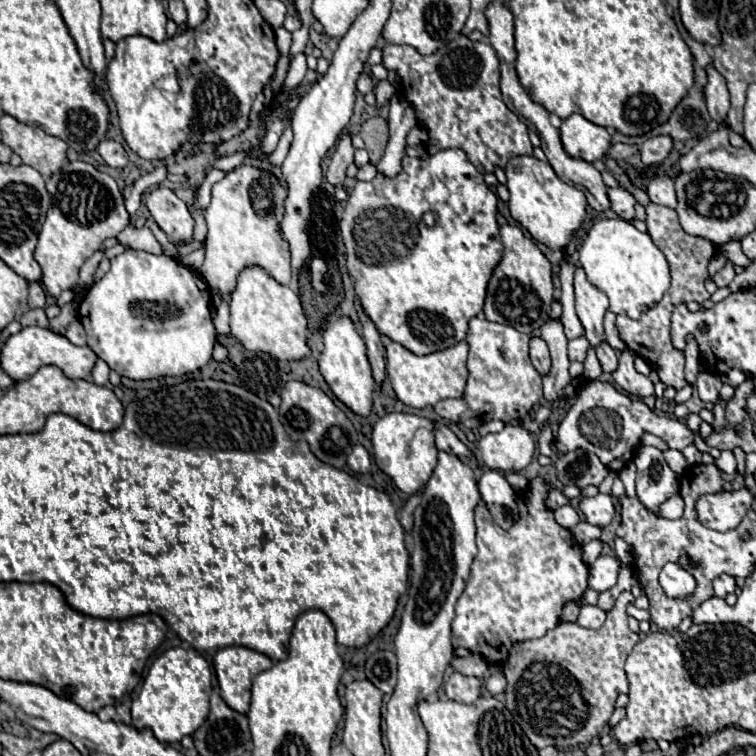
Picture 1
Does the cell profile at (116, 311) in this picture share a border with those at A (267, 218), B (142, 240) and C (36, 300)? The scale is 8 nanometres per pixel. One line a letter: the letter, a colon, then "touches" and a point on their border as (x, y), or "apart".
A: touches (204, 280)
B: touches (145, 251)
C: apart

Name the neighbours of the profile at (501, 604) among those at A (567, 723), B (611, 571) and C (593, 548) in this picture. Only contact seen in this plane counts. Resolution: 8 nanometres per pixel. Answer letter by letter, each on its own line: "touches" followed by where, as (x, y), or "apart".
A: touches (527, 639)
B: touches (587, 576)
C: touches (581, 557)

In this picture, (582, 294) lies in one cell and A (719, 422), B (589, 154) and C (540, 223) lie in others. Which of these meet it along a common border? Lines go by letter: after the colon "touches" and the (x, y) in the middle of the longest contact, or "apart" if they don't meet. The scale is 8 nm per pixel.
A: apart
B: apart
C: apart

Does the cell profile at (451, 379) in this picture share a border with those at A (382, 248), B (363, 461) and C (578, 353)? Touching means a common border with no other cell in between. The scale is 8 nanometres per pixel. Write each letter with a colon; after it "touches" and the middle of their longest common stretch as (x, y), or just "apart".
A: touches (427, 353)
B: apart
C: apart

